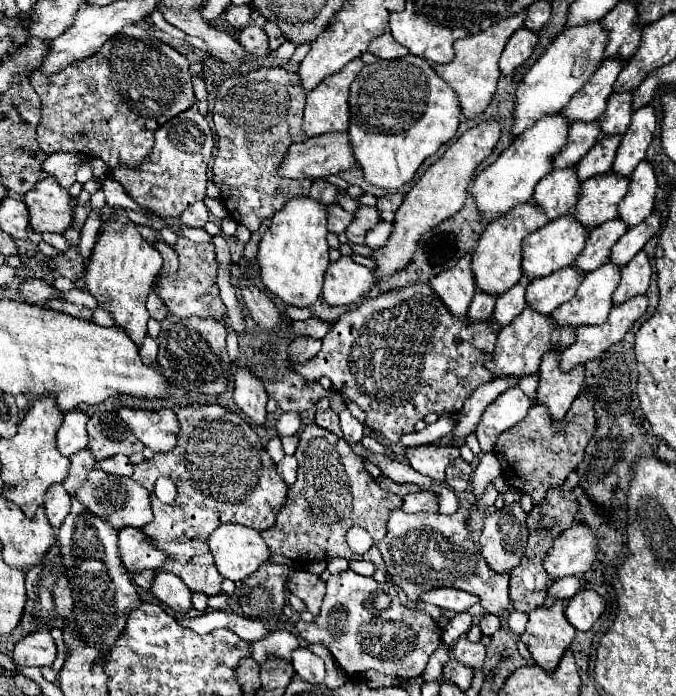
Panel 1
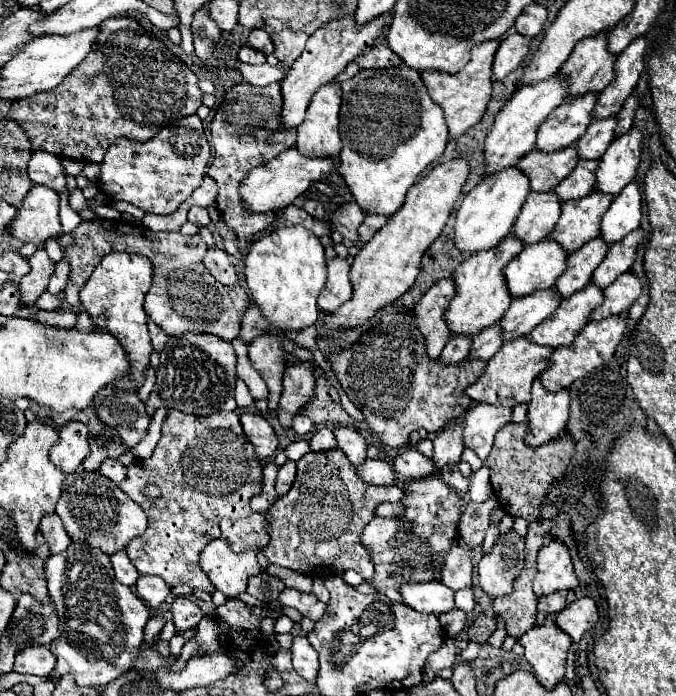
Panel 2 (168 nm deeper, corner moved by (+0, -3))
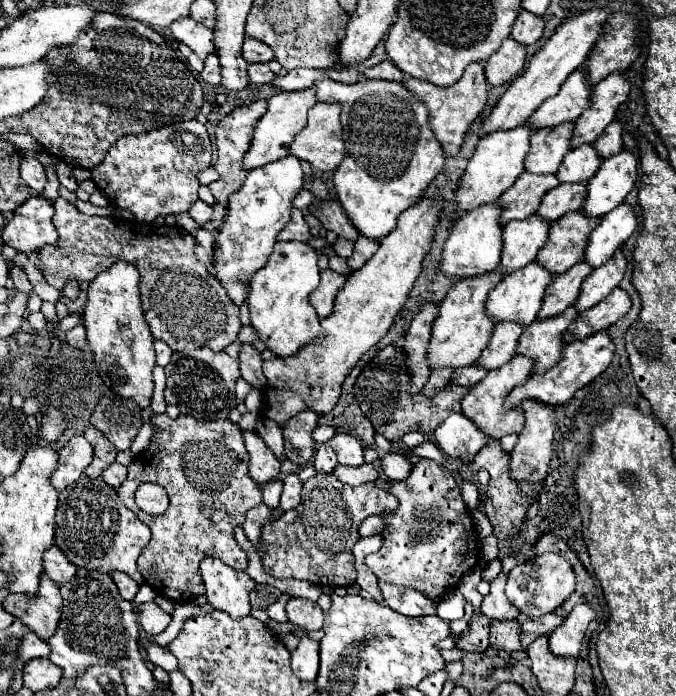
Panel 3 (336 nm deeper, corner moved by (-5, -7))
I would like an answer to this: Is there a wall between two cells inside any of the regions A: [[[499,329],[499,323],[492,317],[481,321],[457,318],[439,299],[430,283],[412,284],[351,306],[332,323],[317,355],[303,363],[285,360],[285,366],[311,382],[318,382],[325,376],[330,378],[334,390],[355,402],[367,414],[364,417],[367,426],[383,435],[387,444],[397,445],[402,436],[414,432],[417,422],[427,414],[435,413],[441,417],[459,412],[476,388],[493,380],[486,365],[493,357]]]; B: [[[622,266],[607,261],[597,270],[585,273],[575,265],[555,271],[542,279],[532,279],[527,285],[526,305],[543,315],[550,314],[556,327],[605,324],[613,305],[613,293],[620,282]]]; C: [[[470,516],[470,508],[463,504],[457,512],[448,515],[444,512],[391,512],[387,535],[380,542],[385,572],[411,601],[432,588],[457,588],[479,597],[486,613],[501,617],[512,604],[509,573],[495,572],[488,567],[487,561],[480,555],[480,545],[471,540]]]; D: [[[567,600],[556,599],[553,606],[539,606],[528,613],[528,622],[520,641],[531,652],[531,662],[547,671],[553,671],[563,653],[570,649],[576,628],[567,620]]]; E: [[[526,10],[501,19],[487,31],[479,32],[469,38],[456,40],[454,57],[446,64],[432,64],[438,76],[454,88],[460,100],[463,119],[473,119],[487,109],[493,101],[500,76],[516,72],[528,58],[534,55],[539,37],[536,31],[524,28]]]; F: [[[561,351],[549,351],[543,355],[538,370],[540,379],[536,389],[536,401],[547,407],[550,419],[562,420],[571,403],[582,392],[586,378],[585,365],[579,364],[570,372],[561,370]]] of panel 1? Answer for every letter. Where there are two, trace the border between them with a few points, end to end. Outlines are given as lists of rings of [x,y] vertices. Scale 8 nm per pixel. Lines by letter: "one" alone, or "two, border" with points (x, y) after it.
A: one
B: two, border (586, 273), (576, 287), (576, 292), (549, 313)
C: one
D: one
E: two, border (523, 27), (519, 27), (508, 38), (500, 53), (497, 63), (502, 74)
F: one

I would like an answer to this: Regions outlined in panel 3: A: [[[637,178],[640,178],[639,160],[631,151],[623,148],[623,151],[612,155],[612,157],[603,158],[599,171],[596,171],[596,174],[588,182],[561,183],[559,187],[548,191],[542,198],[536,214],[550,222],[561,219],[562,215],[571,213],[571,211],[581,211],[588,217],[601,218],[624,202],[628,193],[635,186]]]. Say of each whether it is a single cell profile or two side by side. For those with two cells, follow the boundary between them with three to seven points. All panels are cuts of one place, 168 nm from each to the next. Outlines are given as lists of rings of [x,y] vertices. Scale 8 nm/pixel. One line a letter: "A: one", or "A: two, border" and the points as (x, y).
A: two, border (587, 182), (586, 195), (580, 207), (581, 210)

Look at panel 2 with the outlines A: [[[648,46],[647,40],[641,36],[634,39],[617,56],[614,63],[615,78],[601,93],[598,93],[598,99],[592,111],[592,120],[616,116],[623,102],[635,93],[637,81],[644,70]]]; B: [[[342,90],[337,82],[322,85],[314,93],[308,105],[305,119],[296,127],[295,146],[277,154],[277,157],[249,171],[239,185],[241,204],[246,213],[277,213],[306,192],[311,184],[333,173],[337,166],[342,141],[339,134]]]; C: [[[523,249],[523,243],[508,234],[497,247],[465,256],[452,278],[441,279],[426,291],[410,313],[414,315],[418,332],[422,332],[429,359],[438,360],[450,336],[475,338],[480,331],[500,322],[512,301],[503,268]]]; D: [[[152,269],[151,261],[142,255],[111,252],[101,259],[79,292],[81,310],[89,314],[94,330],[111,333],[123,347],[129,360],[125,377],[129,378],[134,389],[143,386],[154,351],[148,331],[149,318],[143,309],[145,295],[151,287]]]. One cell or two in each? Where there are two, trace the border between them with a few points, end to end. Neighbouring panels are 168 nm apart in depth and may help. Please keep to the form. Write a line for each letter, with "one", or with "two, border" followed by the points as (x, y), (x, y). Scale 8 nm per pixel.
A: one
B: two, border (293, 146), (307, 156), (333, 157), (336, 159)
C: two, border (452, 278), (455, 292), (442, 310), (450, 335)
D: one

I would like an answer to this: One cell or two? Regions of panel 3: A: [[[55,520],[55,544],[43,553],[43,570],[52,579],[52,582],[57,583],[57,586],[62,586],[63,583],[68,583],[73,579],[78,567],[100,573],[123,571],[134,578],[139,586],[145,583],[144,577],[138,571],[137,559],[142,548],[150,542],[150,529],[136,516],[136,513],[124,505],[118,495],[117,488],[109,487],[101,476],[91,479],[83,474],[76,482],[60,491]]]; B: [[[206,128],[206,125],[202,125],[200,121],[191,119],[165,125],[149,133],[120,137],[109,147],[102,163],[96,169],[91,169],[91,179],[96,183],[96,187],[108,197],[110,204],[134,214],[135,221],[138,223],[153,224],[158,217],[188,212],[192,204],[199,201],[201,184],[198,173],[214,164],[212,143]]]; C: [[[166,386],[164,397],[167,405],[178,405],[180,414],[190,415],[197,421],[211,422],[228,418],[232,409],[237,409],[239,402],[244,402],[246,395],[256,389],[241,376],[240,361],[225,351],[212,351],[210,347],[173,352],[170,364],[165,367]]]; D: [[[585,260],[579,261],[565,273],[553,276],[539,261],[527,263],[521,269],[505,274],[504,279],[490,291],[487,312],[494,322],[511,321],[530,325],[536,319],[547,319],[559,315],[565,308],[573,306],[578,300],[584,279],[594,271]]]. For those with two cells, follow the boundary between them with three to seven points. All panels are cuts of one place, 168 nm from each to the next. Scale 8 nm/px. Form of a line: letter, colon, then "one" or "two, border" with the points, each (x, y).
A: two, border (54, 544), (66, 555), (77, 567)
B: one
C: two, border (241, 376), (234, 383), (235, 398), (238, 402)
D: two, border (554, 276), (543, 295), (541, 306), (536, 315), (537, 318)

